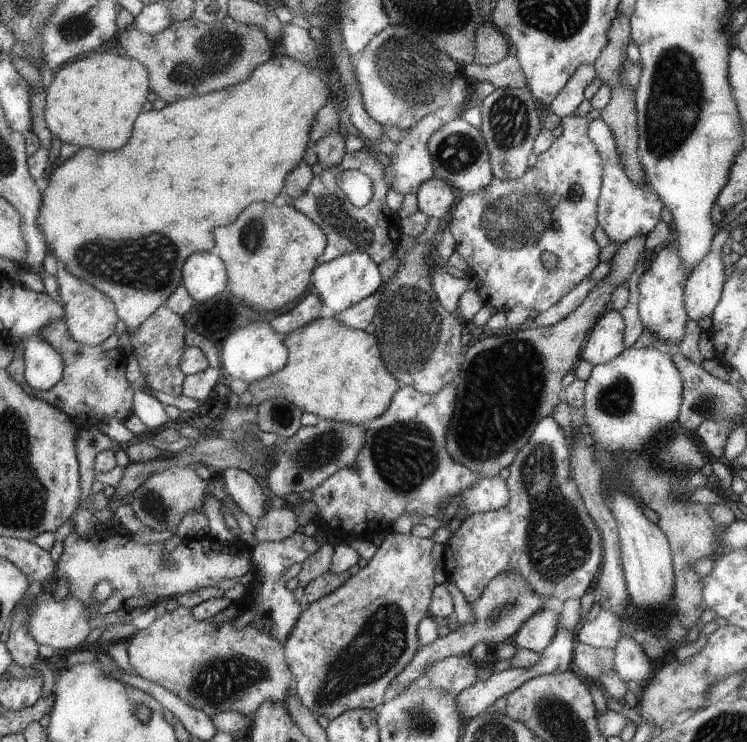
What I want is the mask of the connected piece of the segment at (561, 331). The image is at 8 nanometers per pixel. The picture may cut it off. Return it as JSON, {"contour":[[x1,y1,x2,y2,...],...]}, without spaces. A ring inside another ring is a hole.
{"contour":[[645,236,636,238,620,245,616,254,611,259,610,274,596,284,596,288,588,294,588,297,574,312,568,314,564,320,548,327,534,327,529,330,499,331,480,342,476,342,470,348,466,348,461,357,459,377,456,379,458,389,458,405,456,406,455,417,452,418,451,429,447,434,447,450,457,463,462,463,469,470,480,476,497,476,504,468,509,468,520,450,531,439,535,433,536,426,543,421,546,416,551,416,554,408,561,400,560,392,562,388,562,378,573,372,574,362,578,360,580,354,580,340,584,344,586,334,590,328,594,328,596,322,606,313,606,306,612,300,612,292,626,284,628,276,636,270,636,264,640,258,646,255,644,248]]}

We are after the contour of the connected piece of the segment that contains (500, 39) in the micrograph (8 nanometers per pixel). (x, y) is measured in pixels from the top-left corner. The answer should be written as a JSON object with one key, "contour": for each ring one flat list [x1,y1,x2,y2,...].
{"contour":[[488,20,476,30,476,65,491,66,508,56,508,40]]}

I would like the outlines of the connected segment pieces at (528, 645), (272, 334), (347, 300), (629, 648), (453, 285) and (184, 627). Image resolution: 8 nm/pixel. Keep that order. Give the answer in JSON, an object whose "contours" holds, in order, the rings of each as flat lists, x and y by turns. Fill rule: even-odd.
{"contours":[[[549,607,540,610,520,628,511,643,520,649,542,653,551,646,552,640,559,633,559,618,560,616]],[[250,322,248,326,232,332,221,344,222,366,234,379,250,384,260,382,276,372,280,372,287,365,290,352,287,350,286,337,279,334,268,322]],[[356,251,316,266,314,271,313,294,322,300,322,305,328,306,336,313,351,309,364,298,372,297,382,287,382,276,378,264,364,251]],[[632,636,623,638,614,650,614,671,624,682,632,680,643,687,652,680,654,664,648,660,642,646,638,646,638,642,632,640]],[[438,263,436,270,432,270,432,283,436,299,443,304,443,308,447,312,453,315,458,310,458,300,468,290,471,280,472,277,468,275,464,278,455,278,454,275,449,274,443,263]],[[182,606,158,617,148,628,130,637,128,642,127,654,137,676,170,690,193,708,206,712,210,718,225,711,254,716,266,702,287,706,288,698,296,689,296,680,286,660,285,640,270,634,270,630,258,628,254,622,245,628,236,628,233,621,202,621,195,618,191,608]]]}

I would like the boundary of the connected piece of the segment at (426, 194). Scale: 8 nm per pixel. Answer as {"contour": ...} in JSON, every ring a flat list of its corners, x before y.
{"contour":[[435,177,424,182,415,193,418,196,418,210,428,217,435,217,444,221,448,214,448,204,452,204,454,196,448,186,442,184]]}

